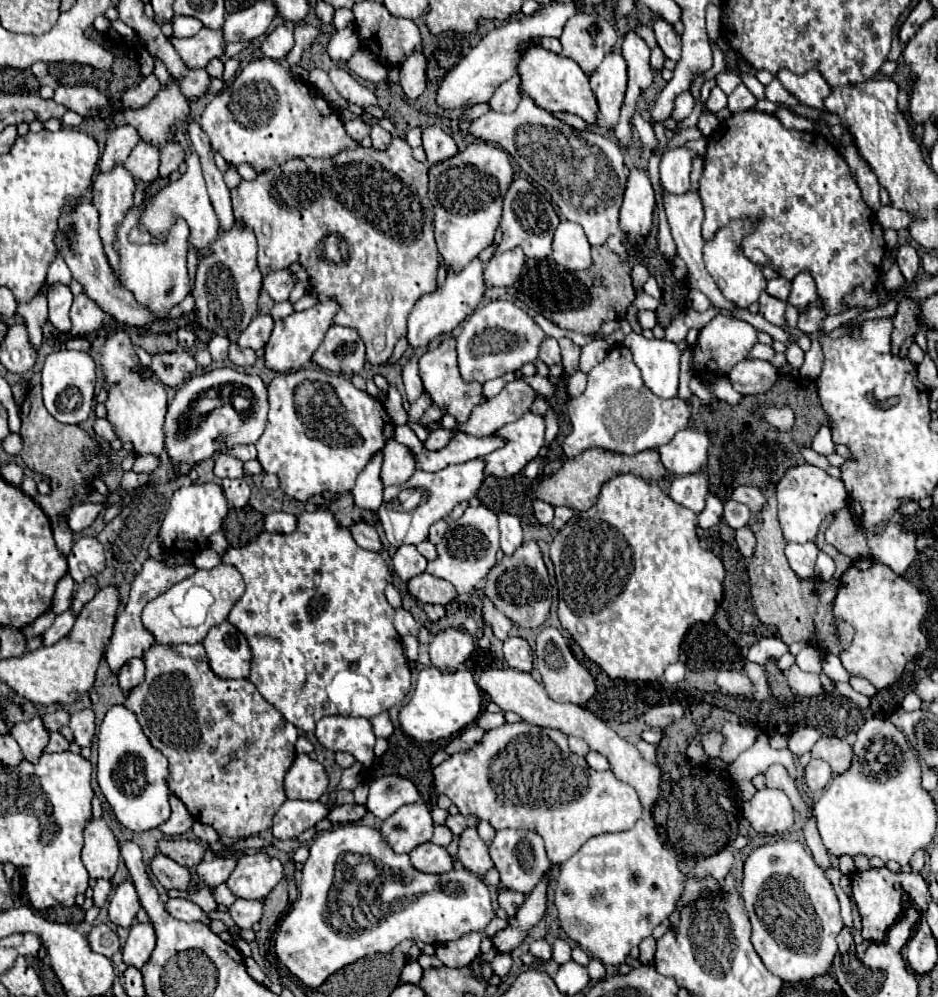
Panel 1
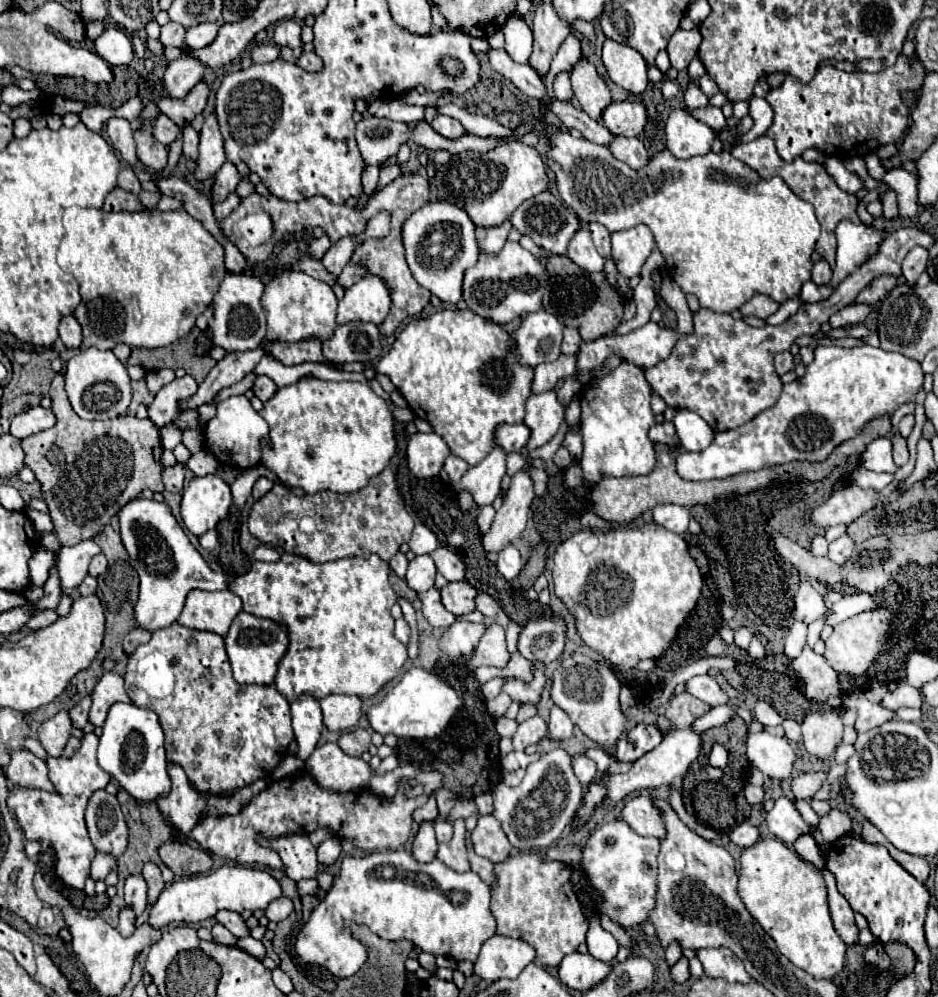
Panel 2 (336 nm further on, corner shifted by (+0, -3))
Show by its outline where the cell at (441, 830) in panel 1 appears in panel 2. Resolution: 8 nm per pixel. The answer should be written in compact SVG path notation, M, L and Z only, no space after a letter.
M435 822L435 834L439 842L449 842L453 836L453 824L451 822Z

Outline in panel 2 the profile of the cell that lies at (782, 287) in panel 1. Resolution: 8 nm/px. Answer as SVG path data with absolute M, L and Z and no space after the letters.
M807 282L803 284L801 292L799 292L799 300L801 302L819 302L819 300L825 300L831 296L831 286L817 286L813 282Z

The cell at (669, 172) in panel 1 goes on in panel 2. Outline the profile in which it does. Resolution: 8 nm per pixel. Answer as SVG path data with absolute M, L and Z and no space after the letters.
M675 108L665 126L665 148L675 158L693 158L707 154L715 134L703 122L691 118L683 108Z

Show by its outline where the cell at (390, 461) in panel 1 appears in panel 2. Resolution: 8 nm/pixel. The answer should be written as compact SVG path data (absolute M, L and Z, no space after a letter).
M417 432L407 442L409 472L415 478L433 478L439 474L447 454L449 454L449 448L439 434Z

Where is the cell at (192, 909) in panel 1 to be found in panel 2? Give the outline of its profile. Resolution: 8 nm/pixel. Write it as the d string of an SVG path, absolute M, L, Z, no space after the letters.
M215 924L215 926L211 928L211 934L213 934L213 942L217 942L217 944L235 946L235 942L237 942L237 938L235 938L225 926L221 926L221 924Z

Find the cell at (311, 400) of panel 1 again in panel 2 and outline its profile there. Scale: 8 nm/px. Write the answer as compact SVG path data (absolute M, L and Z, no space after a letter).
M305 376L295 384L277 388L259 414L269 424L269 434L263 438L261 464L275 472L281 482L291 488L303 488L307 494L323 490L345 494L365 488L369 478L379 474L389 464L397 448L393 430L395 420L387 408L387 402L363 382L325 382L315 376Z

